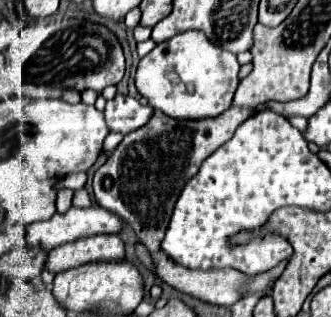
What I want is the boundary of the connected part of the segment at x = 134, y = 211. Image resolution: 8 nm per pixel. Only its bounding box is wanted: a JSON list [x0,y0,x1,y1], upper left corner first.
[93,106,253,252]

